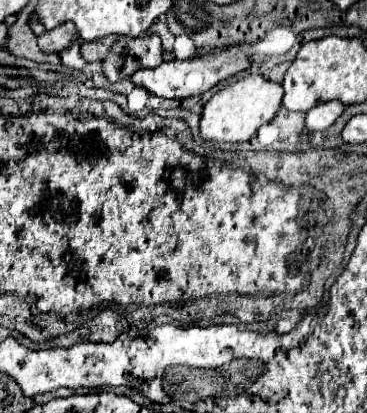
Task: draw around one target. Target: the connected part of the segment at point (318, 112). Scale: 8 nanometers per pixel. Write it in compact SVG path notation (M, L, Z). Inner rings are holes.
M326 101L316 107L312 107L306 115L306 129L308 131L324 131L328 129L346 109L346 105L340 105L338 101Z

